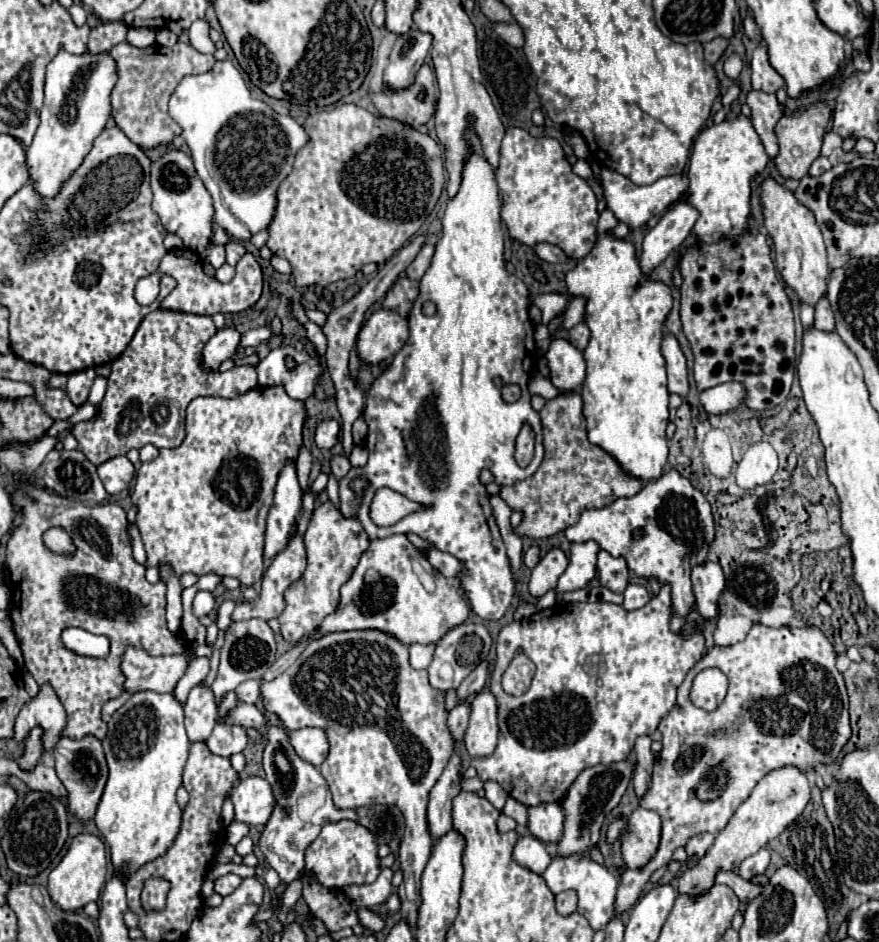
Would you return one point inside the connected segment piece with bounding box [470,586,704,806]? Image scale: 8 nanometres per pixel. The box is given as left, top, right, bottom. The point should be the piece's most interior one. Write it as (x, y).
(604, 676)

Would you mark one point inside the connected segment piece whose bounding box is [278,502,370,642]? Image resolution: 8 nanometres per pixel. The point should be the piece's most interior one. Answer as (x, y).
(333, 543)

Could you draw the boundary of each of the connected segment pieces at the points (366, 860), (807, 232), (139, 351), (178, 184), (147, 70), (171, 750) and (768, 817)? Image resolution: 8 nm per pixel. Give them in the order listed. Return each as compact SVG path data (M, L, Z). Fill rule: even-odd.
M350 820L324 824L318 838L308 844L308 850L304 852L304 862L304 872L314 876L316 882L330 890L342 890L352 884L372 884L382 870L376 836L366 826L360 826L358 822Z
M772 176L764 178L760 184L760 206L762 206L764 226L774 242L778 272L802 302L808 302L814 306L818 298L826 292L826 280L830 272L828 272L822 232L816 226L816 218L812 210L808 210L806 206L800 206L800 202L796 202L794 192L788 190Z
M158 308L150 312L134 334L132 342L126 346L124 354L112 362L112 374L108 378L106 396L100 404L100 414L94 416L92 422L80 422L72 428L78 450L88 456L92 464L102 464L108 458L126 454L132 448L142 448L144 444L154 444L156 448L178 448L184 438L184 416L188 404L198 396L220 396L220 398L236 398L258 386L254 366L236 366L224 374L206 372L200 366L200 350L204 344L216 334L216 326L210 316L184 314L174 310Z
M174 148L168 150L158 162L152 164L152 192L154 192L152 210L160 216L162 226L168 232L180 236L186 248L202 254L212 238L214 208L210 194L196 176L192 158Z
M178 40L172 48L164 48L160 44L136 48L130 42L122 42L112 46L108 56L116 62L118 74L118 82L112 90L112 118L116 120L116 126L120 126L120 130L142 150L172 146L174 138L180 136L180 126L176 126L168 114L168 98L180 84L180 78L208 72L216 64L216 58L194 50L184 40Z
M136 692L114 712L102 744L110 772L94 822L110 846L114 872L120 874L126 868L122 880L128 882L144 862L166 854L180 830L182 810L176 802L176 790L182 784L190 748L184 730L184 710L172 694Z
M782 766L780 770L772 770L772 774L766 774L756 784L748 800L730 818L726 828L716 836L716 842L712 844L708 854L694 868L686 868L684 874L678 878L678 892L700 894L706 888L710 888L714 884L714 874L720 868L734 870L744 858L758 852L770 840L780 836L784 828L792 825L806 808L808 798L810 798L808 776L802 770L796 770L796 766Z

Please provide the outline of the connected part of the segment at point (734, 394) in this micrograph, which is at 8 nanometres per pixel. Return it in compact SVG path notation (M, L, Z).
M728 382L704 390L700 394L700 402L708 414L724 414L728 410L734 410L742 404L742 384Z

